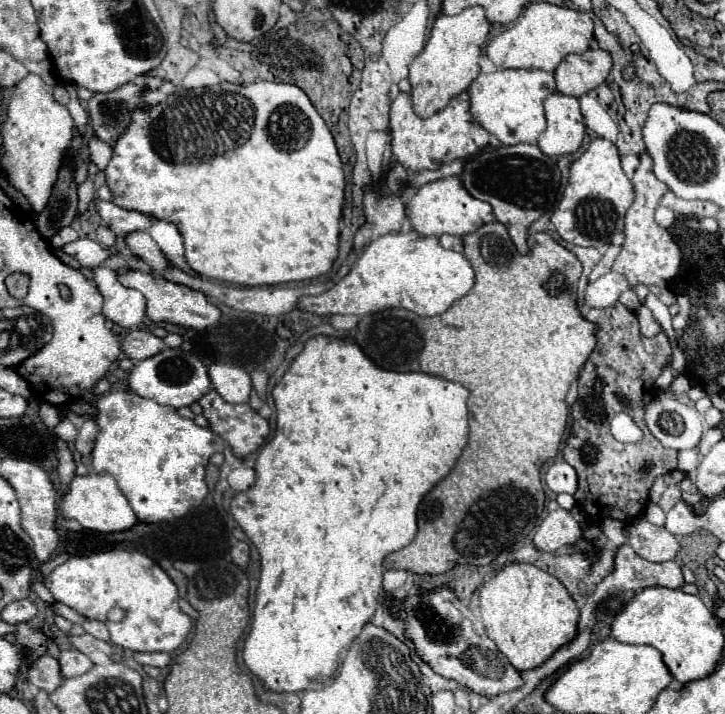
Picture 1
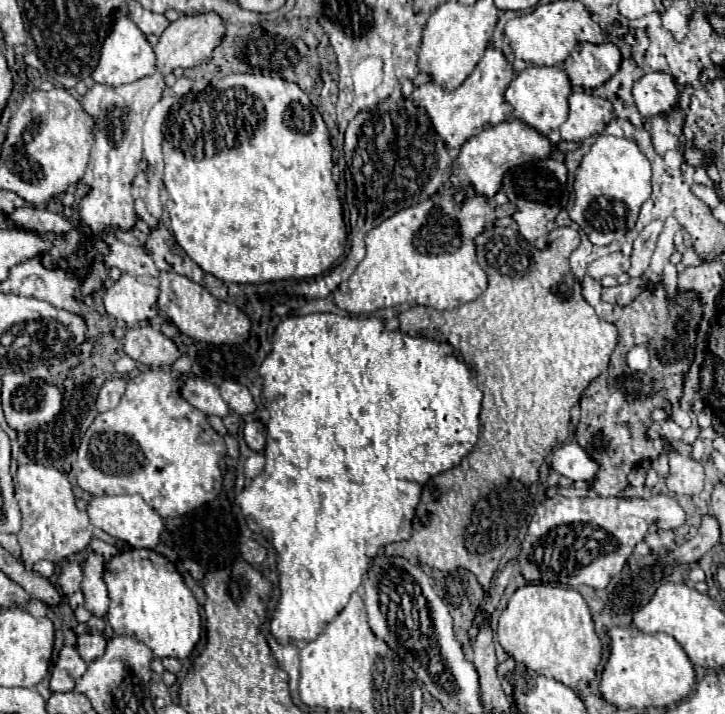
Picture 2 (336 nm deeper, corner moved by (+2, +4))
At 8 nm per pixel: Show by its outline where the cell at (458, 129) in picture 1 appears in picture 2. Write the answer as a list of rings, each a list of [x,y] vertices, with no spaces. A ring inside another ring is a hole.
[[[489,46],[485,50],[483,58],[479,60],[477,68],[473,70],[473,74],[459,88],[445,90],[443,86],[429,82],[429,84],[415,88],[411,98],[415,100],[417,106],[423,106],[427,110],[435,130],[445,140],[447,148],[455,150],[455,148],[461,148],[471,136],[477,136],[483,130],[497,126],[497,124],[511,118],[513,106],[505,102],[503,94],[505,94],[505,90],[513,78],[515,78],[515,70],[507,62],[505,54],[501,50]]]

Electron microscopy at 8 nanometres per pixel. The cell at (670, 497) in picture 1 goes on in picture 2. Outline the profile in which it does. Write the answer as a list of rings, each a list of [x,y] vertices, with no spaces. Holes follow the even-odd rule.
[[[685,446],[679,454],[669,454],[669,474],[667,488],[677,496],[695,496],[703,490],[705,474],[703,466],[689,456],[691,446]]]

